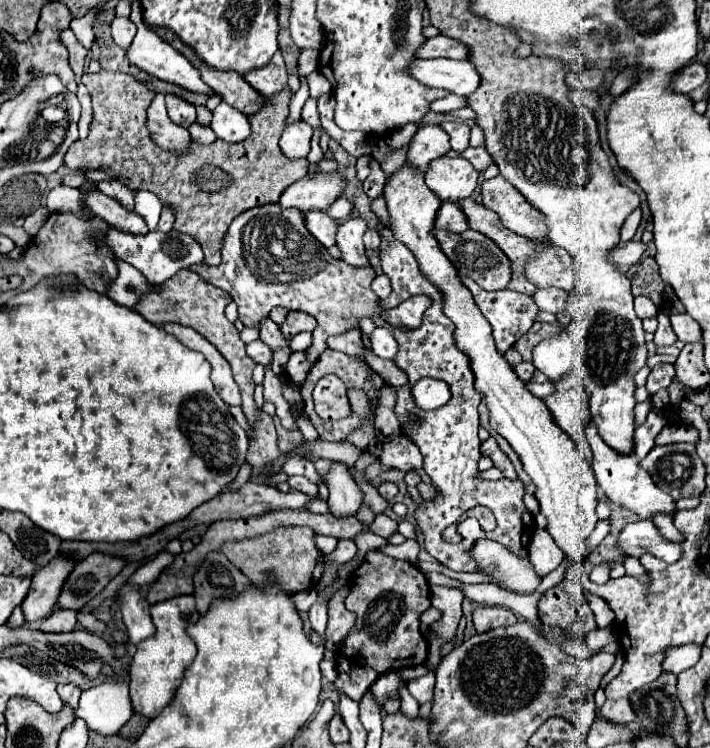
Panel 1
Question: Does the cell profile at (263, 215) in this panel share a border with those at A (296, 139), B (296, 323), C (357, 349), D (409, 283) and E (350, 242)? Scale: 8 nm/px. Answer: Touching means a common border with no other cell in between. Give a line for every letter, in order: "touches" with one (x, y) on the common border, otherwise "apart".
A: apart
B: touches (309, 313)
C: touches (338, 335)
D: touches (403, 300)
E: touches (352, 264)

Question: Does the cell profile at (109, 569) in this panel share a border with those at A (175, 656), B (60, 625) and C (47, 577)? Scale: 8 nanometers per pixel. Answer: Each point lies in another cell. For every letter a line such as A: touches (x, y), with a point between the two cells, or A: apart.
A: apart
B: touches (68, 609)
C: touches (63, 582)

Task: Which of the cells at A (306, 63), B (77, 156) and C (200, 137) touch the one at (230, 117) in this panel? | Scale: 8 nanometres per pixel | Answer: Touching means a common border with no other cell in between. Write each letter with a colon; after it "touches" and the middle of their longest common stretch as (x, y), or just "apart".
A: apart
B: touches (243, 140)
C: touches (213, 131)

